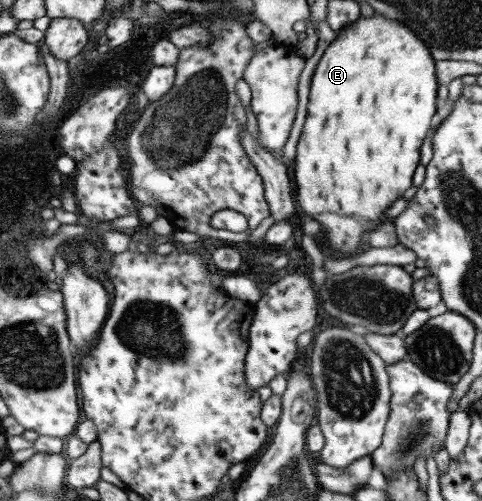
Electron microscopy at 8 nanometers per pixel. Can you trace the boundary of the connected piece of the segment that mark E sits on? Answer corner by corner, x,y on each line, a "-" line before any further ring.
372,16
372,19
360,17
350,23
350,26
346,26
343,31
338,32
332,43
326,46
310,80
305,120
295,147
295,159
289,169
296,207
319,223
320,230
324,234
324,239
326,239
326,245
330,247
332,253
336,251
340,257
354,255
361,245
362,235
366,231
374,229
381,222
380,217
384,219
383,213
389,205
400,198
400,195
411,186
412,173
419,163
419,147
435,121
435,111
438,105
436,88
438,86
435,76
435,63
431,53
420,37
417,34
414,35
414,32
410,31
410,28
406,28
406,25
402,24
400,20
388,21
388,19
374,16

